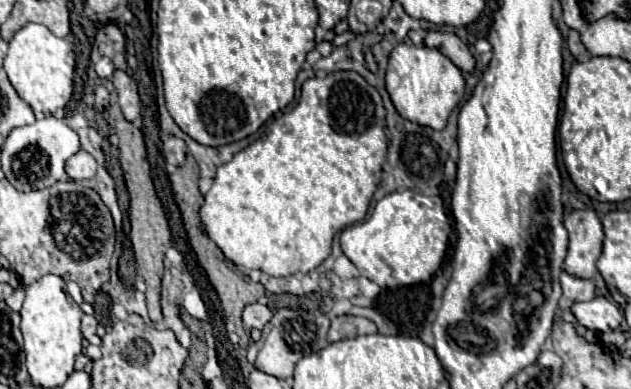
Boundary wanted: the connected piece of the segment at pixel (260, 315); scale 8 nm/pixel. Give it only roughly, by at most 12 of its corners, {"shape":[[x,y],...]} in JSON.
{"shape":[[248,304],[242,320],[246,328],[258,328],[272,318],[264,304]]}

